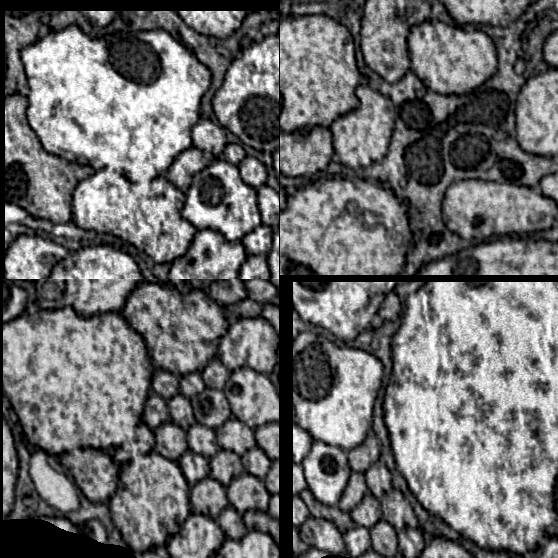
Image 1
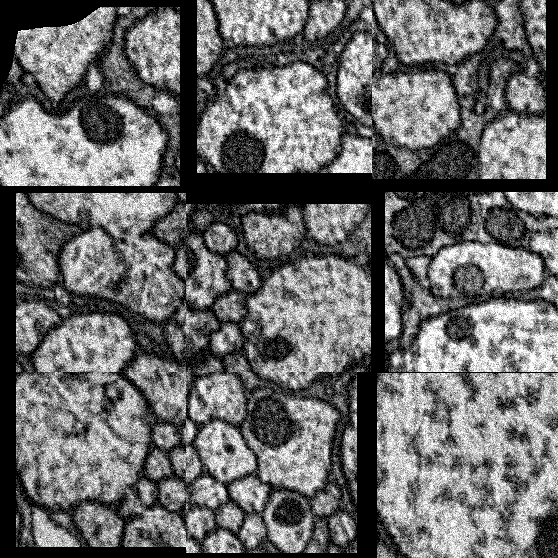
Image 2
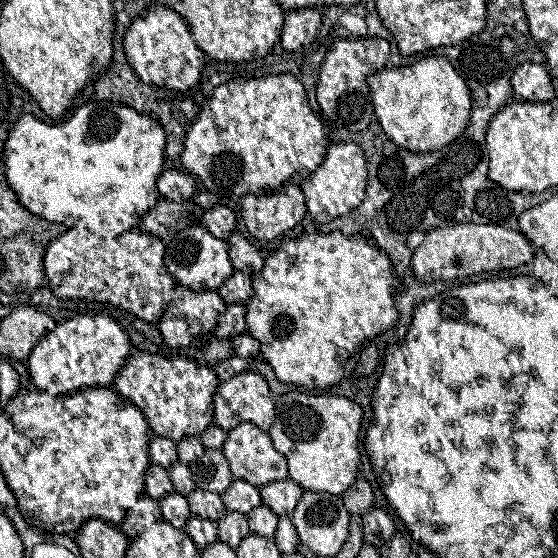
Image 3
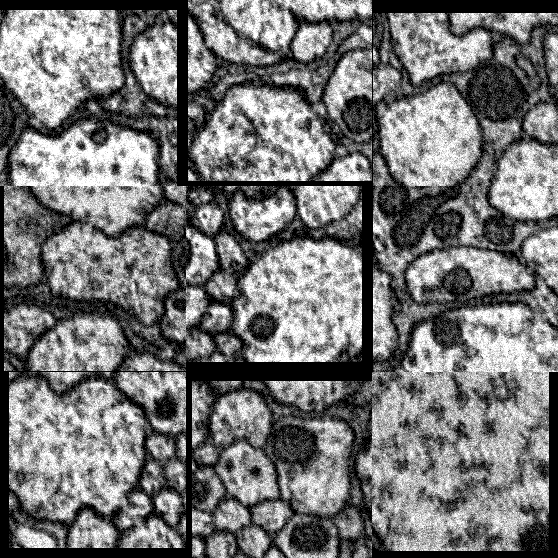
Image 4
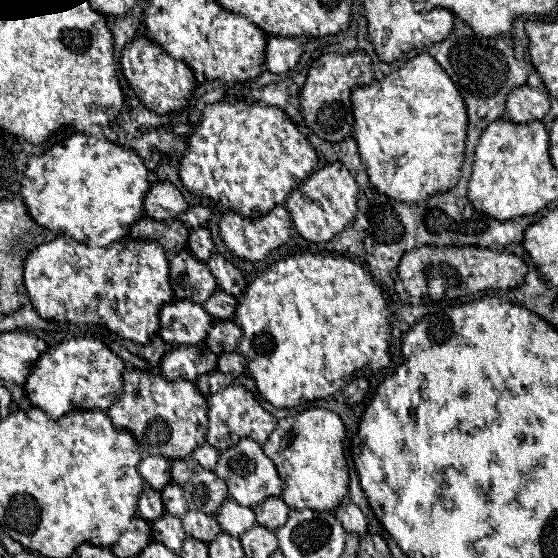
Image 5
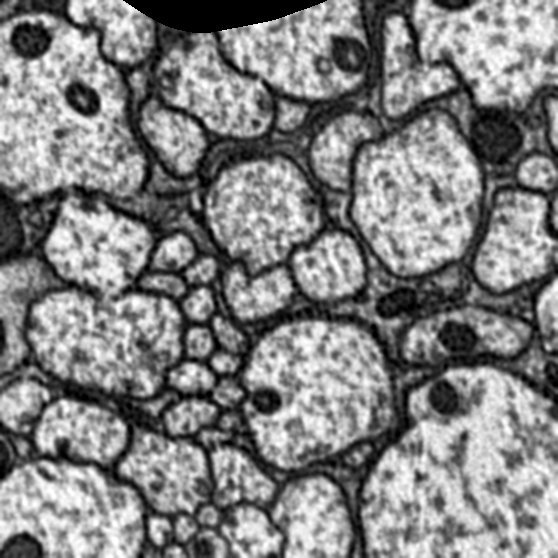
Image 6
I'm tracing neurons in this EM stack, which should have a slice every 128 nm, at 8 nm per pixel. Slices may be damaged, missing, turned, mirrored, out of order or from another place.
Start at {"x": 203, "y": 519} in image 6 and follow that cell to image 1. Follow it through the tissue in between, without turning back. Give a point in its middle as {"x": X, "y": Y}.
{"x": 215, "y": 375}

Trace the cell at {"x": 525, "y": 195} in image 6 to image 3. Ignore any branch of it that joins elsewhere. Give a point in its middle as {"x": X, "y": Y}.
{"x": 530, "y": 146}

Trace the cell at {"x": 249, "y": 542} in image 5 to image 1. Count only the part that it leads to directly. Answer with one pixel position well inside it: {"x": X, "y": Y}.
{"x": 257, "y": 463}

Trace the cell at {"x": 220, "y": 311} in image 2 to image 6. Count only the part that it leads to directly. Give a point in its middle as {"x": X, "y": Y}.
{"x": 222, "y": 363}

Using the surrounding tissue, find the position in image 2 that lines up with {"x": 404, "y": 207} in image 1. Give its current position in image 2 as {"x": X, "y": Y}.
{"x": 394, "y": 265}

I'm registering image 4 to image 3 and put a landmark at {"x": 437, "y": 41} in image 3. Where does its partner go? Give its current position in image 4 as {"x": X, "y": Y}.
{"x": 448, "y": 71}

